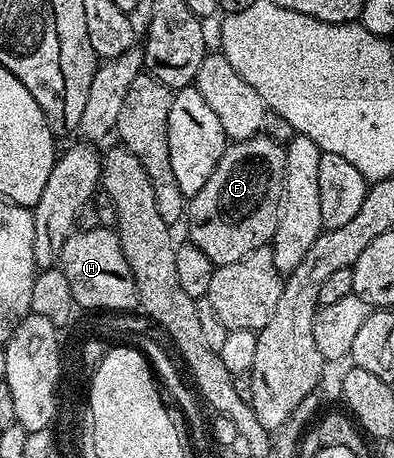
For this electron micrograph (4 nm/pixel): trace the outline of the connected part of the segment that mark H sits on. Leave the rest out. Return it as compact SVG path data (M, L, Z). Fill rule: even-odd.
M105 225L94 226L90 231L74 230L67 237L59 256L60 274L67 277L73 299L87 304L90 312L113 310L129 313L129 310L137 307L137 290L135 277L131 277L131 265L127 265L127 257L123 257L116 230Z

